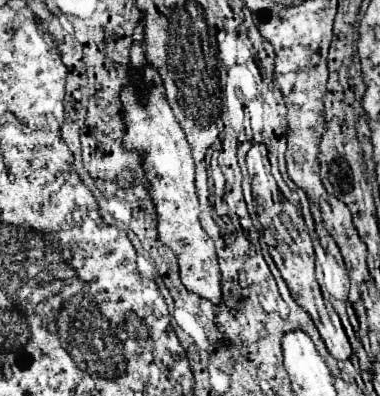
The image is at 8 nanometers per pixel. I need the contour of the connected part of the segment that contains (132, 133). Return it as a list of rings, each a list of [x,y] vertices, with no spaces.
[[[140,22],[134,30],[134,42],[130,48],[130,68],[144,72],[144,84],[150,86],[150,98],[146,106],[140,106],[136,102],[136,88],[126,86],[122,90],[122,102],[124,102],[124,118],[126,118],[126,136],[124,144],[130,150],[144,150],[144,170],[146,178],[152,184],[150,196],[154,200],[156,212],[158,212],[158,234],[160,240],[172,248],[172,252],[178,258],[180,264],[180,278],[182,284],[196,292],[198,296],[218,304],[220,294],[220,272],[214,252],[212,238],[202,230],[198,214],[198,196],[194,188],[194,160],[190,154],[190,144],[186,142],[186,136],[176,122],[168,102],[164,100],[164,88],[160,82],[160,76],[156,68],[150,68],[144,60],[142,50],[142,38],[144,38],[144,22]]]

